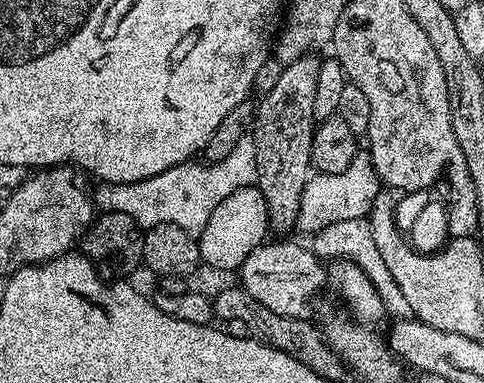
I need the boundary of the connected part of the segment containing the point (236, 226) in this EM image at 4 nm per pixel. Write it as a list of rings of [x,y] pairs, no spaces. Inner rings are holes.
[[[250,184],[235,190],[226,196],[226,200],[222,200],[222,204],[218,204],[218,208],[214,208],[214,212],[210,212],[210,220],[206,220],[198,232],[201,260],[212,270],[239,271],[252,249],[265,241],[268,225],[268,205],[260,190]]]

